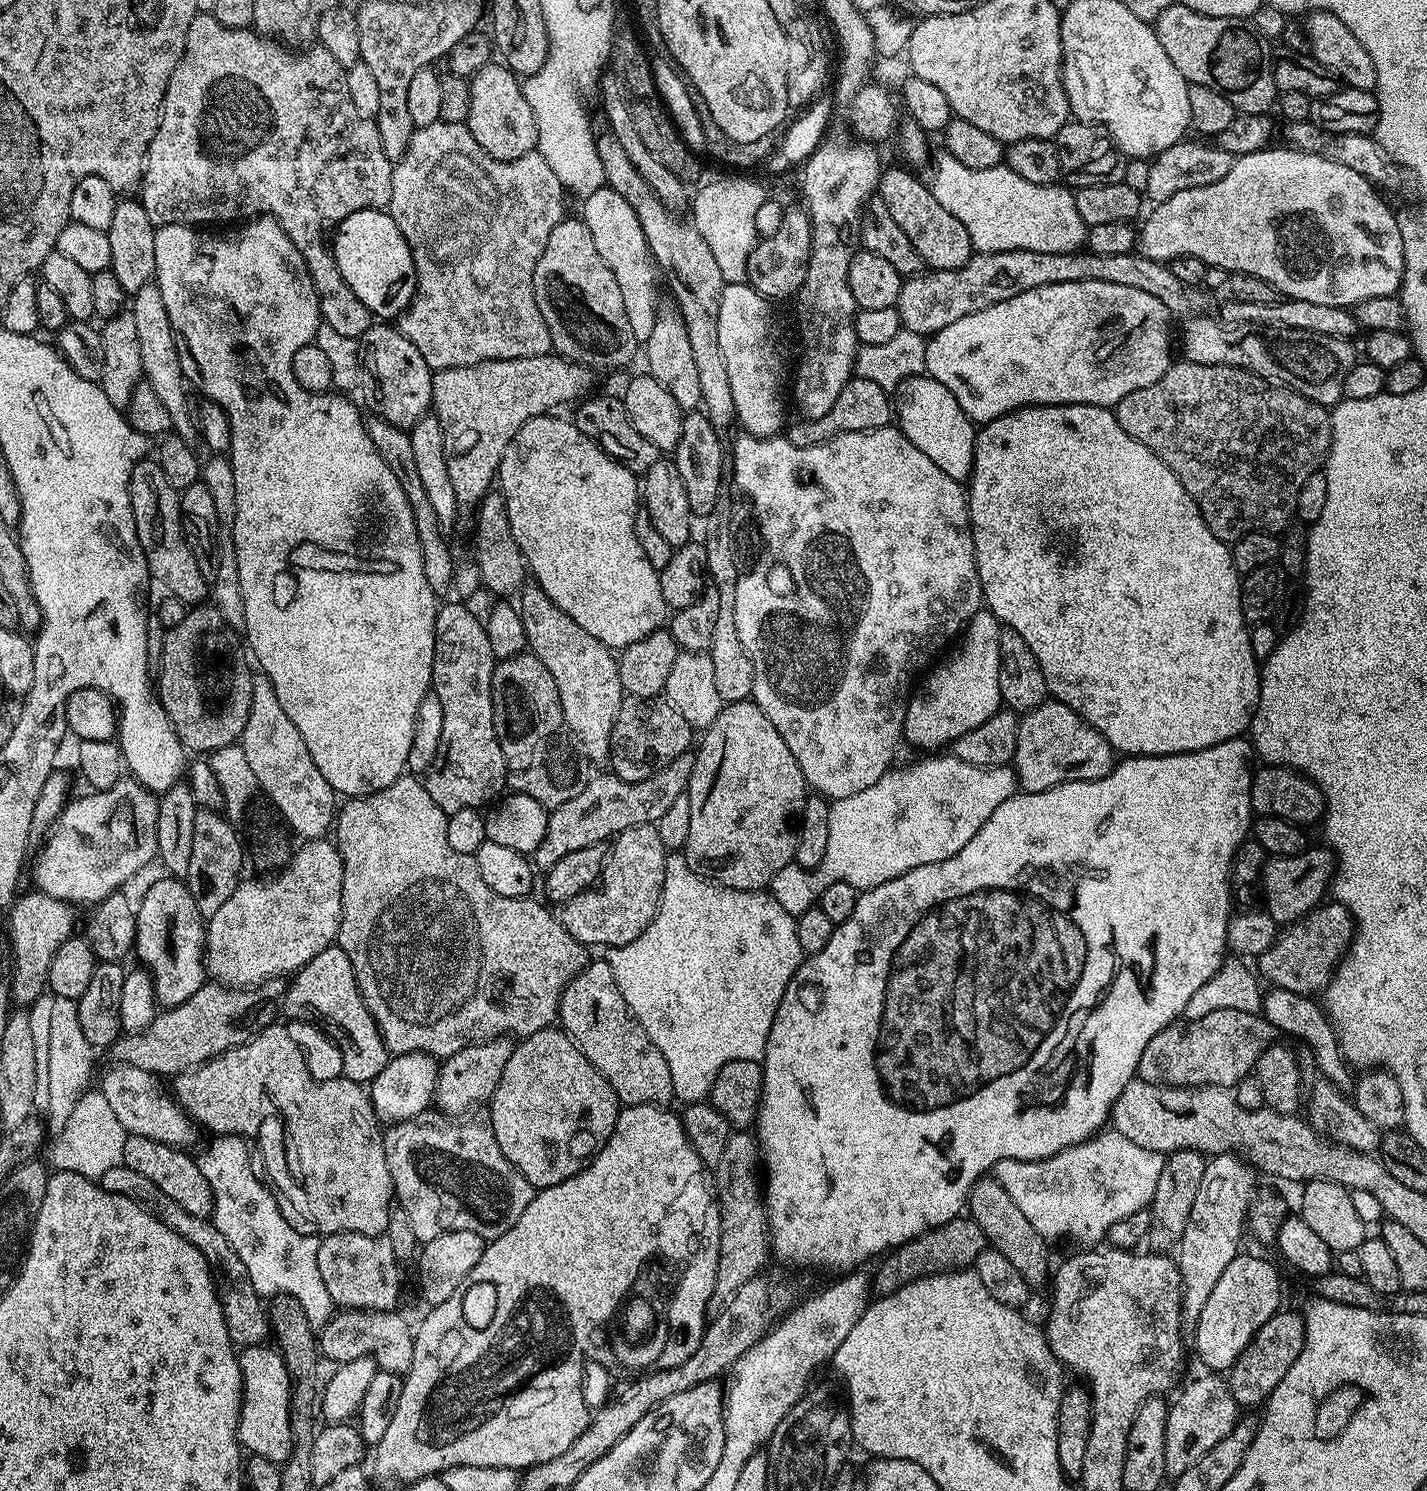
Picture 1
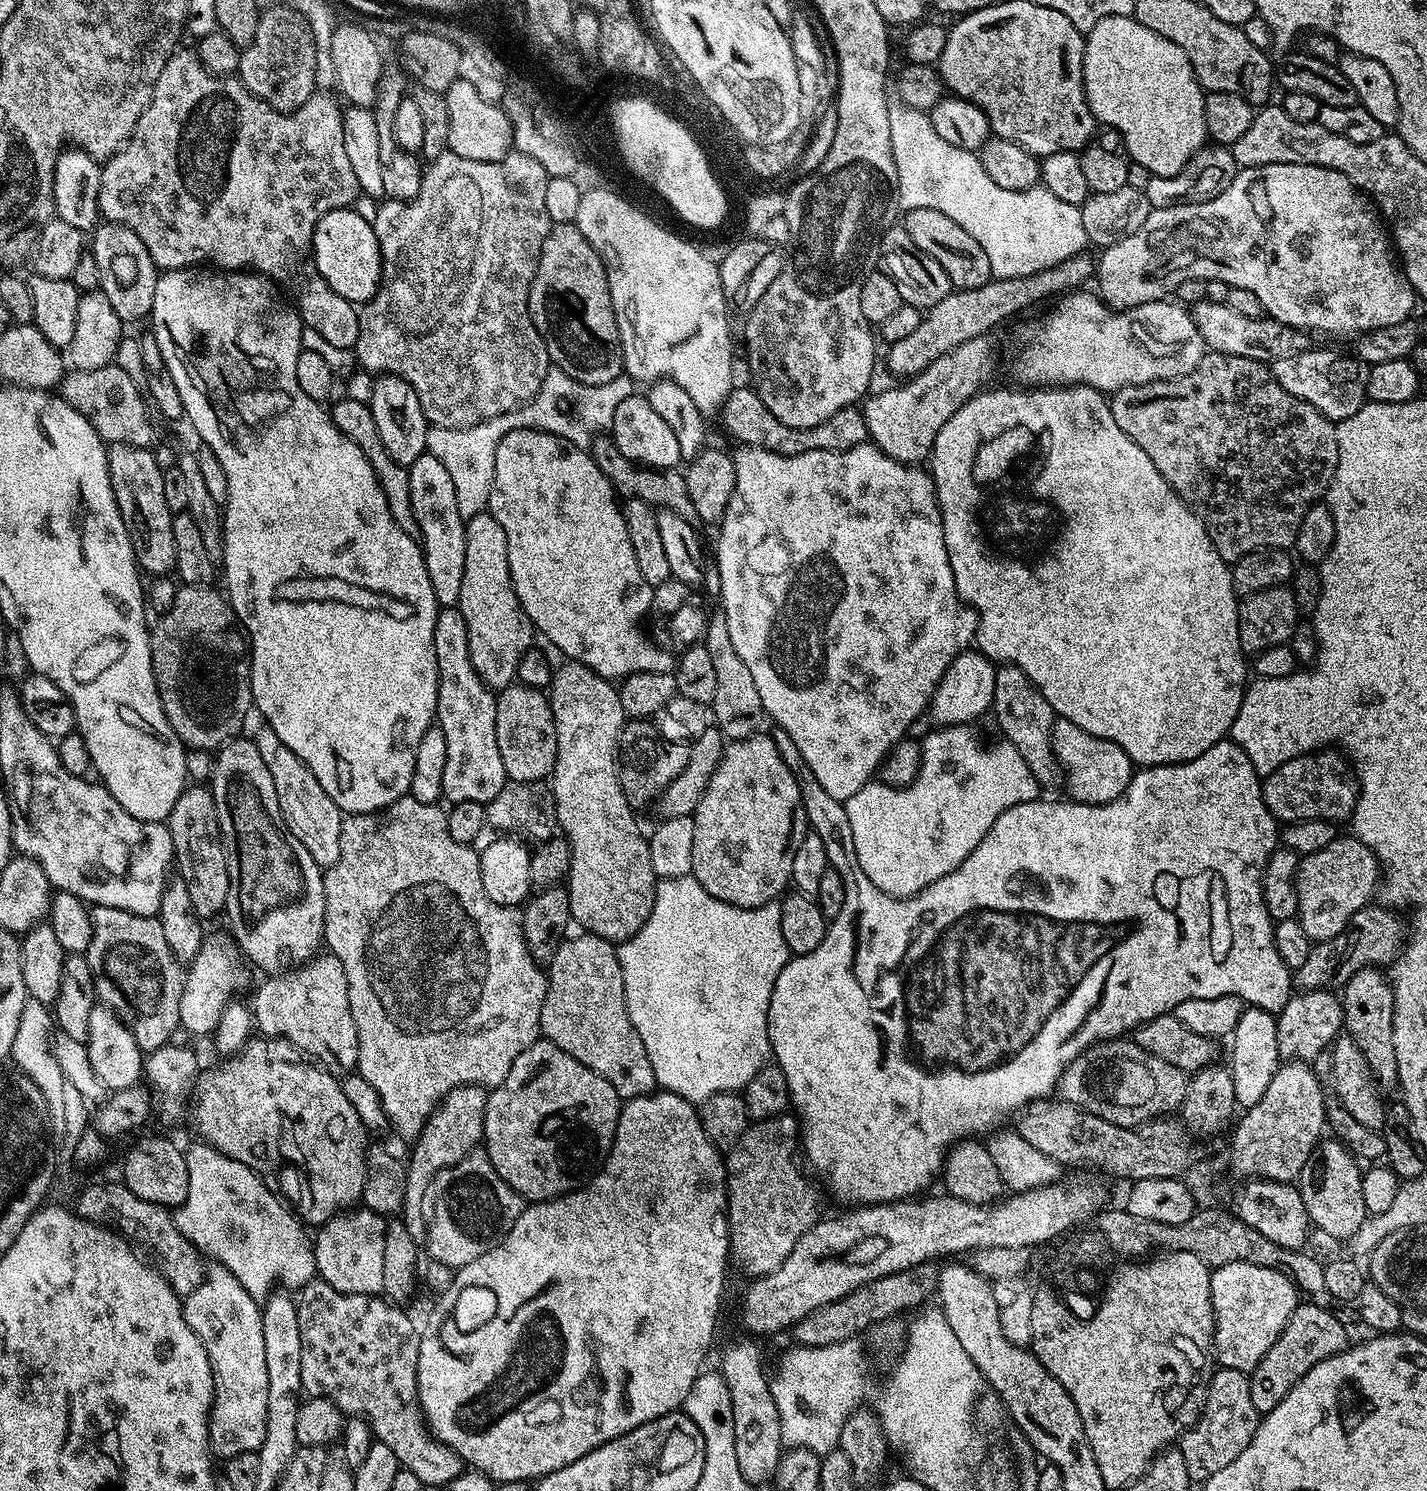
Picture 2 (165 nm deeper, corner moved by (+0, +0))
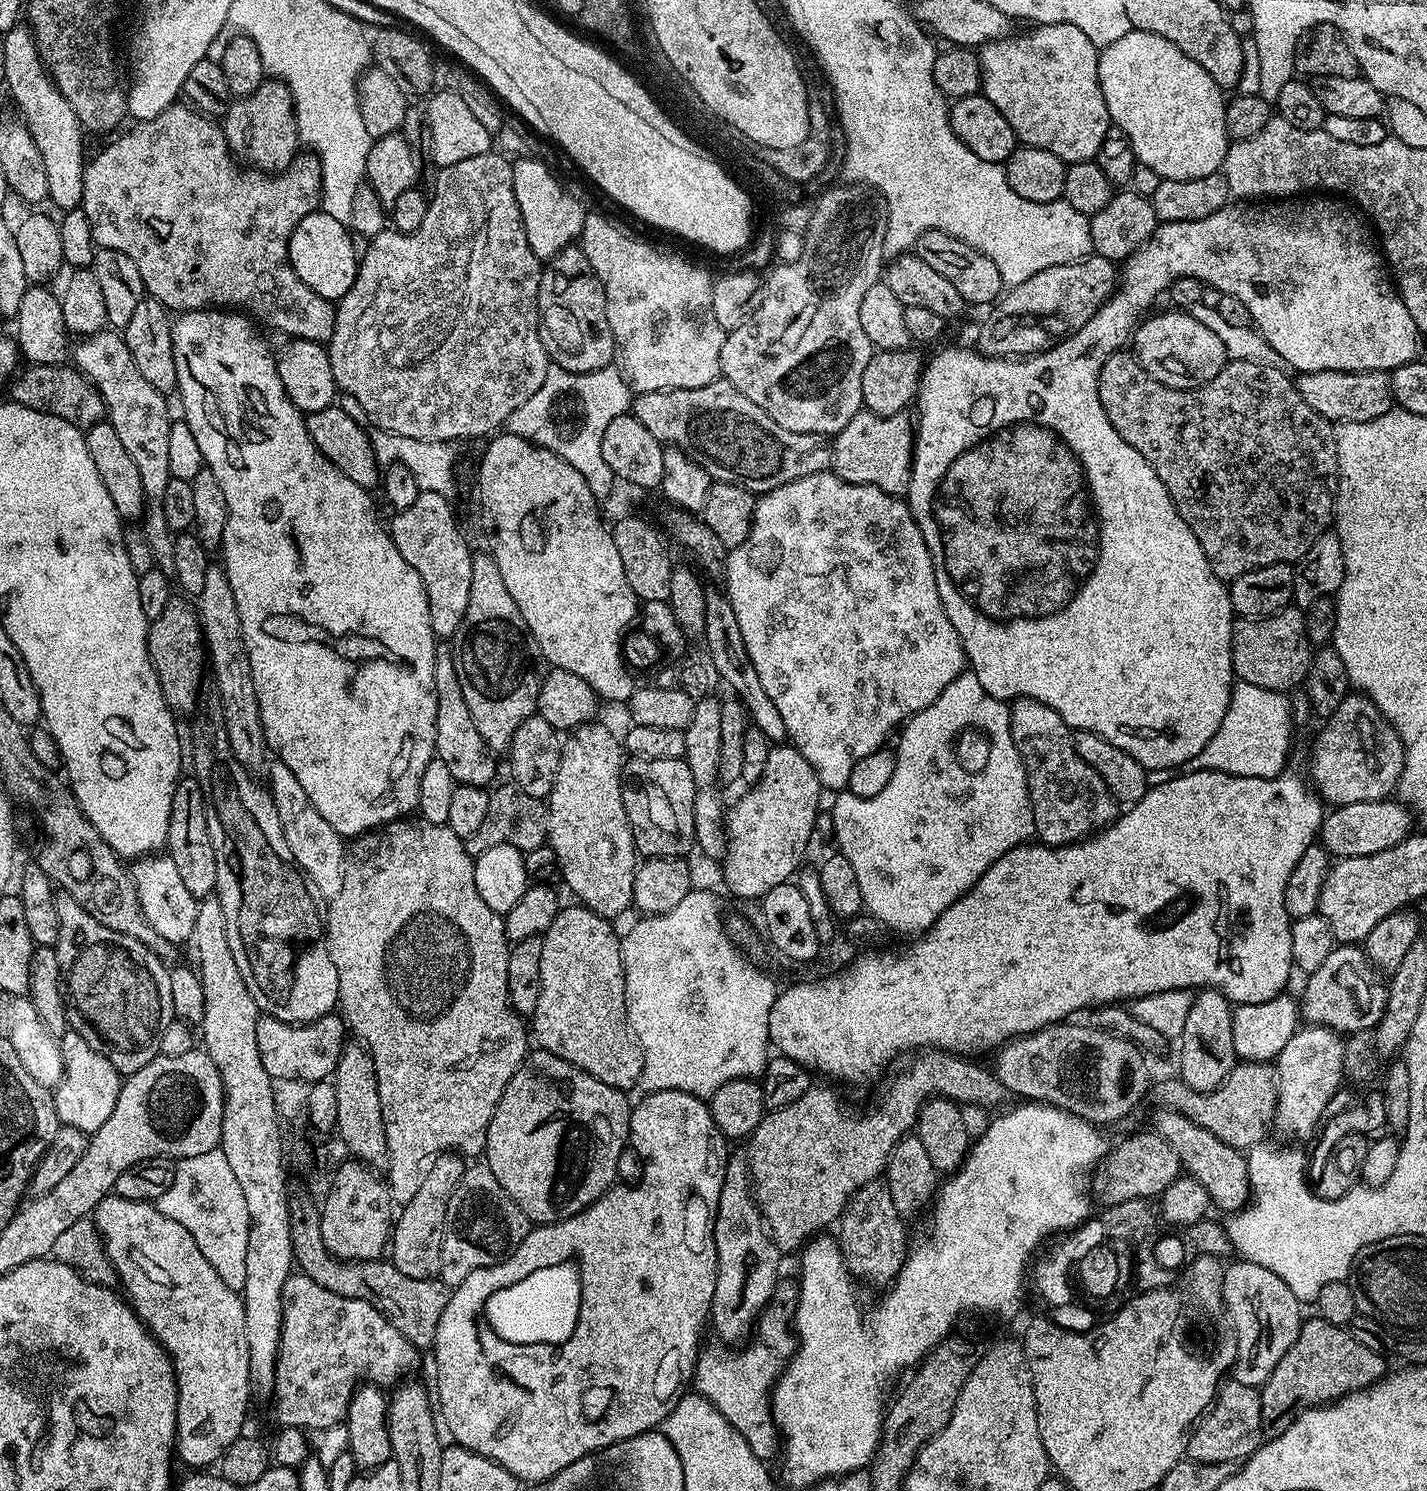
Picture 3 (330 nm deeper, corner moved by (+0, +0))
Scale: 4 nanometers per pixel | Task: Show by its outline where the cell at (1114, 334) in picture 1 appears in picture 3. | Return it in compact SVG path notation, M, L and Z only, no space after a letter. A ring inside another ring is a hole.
M1167 311L1162 313L1161 316L1149 315L1147 318L1141 319L1134 333L1134 345L1136 344L1134 355L1136 359L1153 378L1171 388L1197 388L1206 382L1210 382L1229 361L1226 346L1222 346L1218 334L1212 333L1207 326L1202 326L1202 322L1198 322L1187 311Z

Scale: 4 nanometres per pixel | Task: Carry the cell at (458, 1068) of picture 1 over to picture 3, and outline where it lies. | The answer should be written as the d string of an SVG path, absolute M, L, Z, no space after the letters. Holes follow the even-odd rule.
M441 1154L435 1157L435 1159L423 1169L418 1192L414 1194L414 1198L410 1198L410 1202L399 1209L390 1233L390 1263L394 1265L399 1272L406 1274L406 1278L434 1280L439 1277L442 1242L444 1241L444 1219L448 1213L450 1198L462 1178L465 1167L465 1161L461 1159L459 1155Z

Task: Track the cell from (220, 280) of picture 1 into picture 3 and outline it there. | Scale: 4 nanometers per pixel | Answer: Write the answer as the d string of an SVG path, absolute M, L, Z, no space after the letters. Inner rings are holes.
M216 306L211 308L195 308L193 312L181 312L171 321L174 366L177 367L176 387L178 389L178 395L180 394L180 400L184 403L182 420L188 424L191 433L194 434L194 442L198 442L203 463L214 474L216 484L222 486L222 494L226 494L228 517L226 518L226 530L224 531L222 541L222 553L224 552L222 567L224 573L228 576L230 590L234 590L234 602L238 602L238 618L242 622L242 638L246 646L246 654L250 658L250 674L254 678L254 690L258 698L258 710L260 711L260 721L262 722L262 730L264 731L265 745L270 749L271 755L272 752L276 755L273 757L279 763L290 766L294 778L298 778L299 784L302 785L302 790L306 790L306 798L310 798L314 810L318 810L318 814L322 814L322 818L326 818L326 822L330 822L332 829L342 838L355 838L364 832L373 831L385 824L392 823L394 820L407 817L411 813L408 811L413 811L416 808L416 803L420 797L420 787L422 786L422 774L425 772L428 763L436 756L434 658L436 657L438 637L433 634L432 627L430 626L430 602L426 598L426 586L422 586L422 578L418 578L418 570L414 570L414 566L410 566L410 562L406 562L406 558L402 558L402 554L398 554L398 546L394 546L391 531L385 525L383 528L376 521L376 512L372 509L371 498L368 497L371 496L369 489L358 486L358 482L350 482L350 478L346 478L346 474L338 471L318 450L318 446L314 446L314 442L304 425L306 419L305 413L296 409L294 402L290 402L290 398L282 386L282 380L278 378L274 352L268 348L262 336L260 338L259 334L252 327L254 327L253 321L247 315L241 314L236 310L221 310Z

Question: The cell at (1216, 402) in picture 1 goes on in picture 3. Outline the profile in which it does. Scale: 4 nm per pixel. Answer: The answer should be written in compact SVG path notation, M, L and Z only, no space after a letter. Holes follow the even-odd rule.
M1121 350L1110 354L1098 374L1098 398L1102 398L1102 410L1106 410L1106 418L1122 434L1146 462L1162 478L1178 514L1194 530L1194 538L1198 538L1198 546L1202 546L1202 554L1206 554L1206 562L1210 562L1210 570L1220 580L1231 582L1237 580L1242 574L1250 570L1258 570L1262 566L1271 564L1295 565L1310 546L1314 546L1314 538L1318 538L1323 532L1329 531L1334 520L1334 501L1336 499L1336 481L1338 473L1336 462L1338 449L1336 446L1336 432L1333 425L1326 418L1322 418L1306 402L1302 402L1302 394L1298 394L1293 377L1283 367L1262 366L1258 362L1242 362L1241 360L1229 360L1223 370L1214 379L1197 388L1171 388L1162 382L1158 382L1150 373L1144 370L1139 360L1131 351Z

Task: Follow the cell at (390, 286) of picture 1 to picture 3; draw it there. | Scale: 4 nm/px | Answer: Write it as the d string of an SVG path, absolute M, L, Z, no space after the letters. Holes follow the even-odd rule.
M322 210L306 214L302 222L294 226L294 234L290 234L288 243L288 261L294 274L298 274L298 278L302 278L302 282L322 298L339 302L356 281L358 248L356 252L352 238L349 225L338 222L338 218L330 218L330 214Z

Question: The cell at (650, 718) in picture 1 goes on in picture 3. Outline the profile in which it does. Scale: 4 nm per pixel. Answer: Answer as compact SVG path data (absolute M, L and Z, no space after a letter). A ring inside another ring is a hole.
M632 758L622 768L622 802L632 827L632 837L641 857L687 857L696 843L694 834L694 774L684 759Z

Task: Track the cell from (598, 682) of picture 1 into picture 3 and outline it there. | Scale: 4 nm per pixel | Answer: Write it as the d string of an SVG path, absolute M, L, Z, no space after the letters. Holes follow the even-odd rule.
M589 722L567 733L560 749L560 765L552 793L546 798L548 810L547 846L556 856L559 875L577 896L579 903L605 918L620 916L633 907L634 874L638 867L636 843L622 802L622 744L601 722Z

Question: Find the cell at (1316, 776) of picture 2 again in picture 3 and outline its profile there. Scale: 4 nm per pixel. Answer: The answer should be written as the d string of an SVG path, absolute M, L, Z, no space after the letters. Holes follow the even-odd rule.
M1349 694L1325 724L1308 756L1307 779L1321 801L1339 806L1389 799L1404 769L1404 744L1378 706L1363 694Z

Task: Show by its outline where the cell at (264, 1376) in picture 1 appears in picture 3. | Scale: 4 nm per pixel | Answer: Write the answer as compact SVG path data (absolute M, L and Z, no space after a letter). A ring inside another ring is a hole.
M109 1194L106 1199L97 1206L94 1213L94 1223L96 1229L100 1231L100 1238L104 1242L104 1254L107 1263L112 1263L116 1267L116 1276L120 1279L119 1287L126 1293L126 1299L136 1312L136 1317L144 1323L145 1328L155 1336L161 1348L168 1354L169 1360L172 1361L172 1371L176 1374L176 1447L175 1455L184 1464L189 1464L189 1469L204 1470L209 1466L215 1465L221 1454L226 1450L226 1446L230 1446L230 1442L234 1442L245 1431L244 1419L248 1416L248 1396L250 1397L250 1354L246 1346L246 1318L244 1317L244 1301L241 1293L230 1290L230 1286L226 1286L226 1282L222 1282L222 1278L218 1278L218 1270L214 1270L214 1266L210 1266L210 1262L206 1262L206 1257L202 1255L202 1250L198 1250L198 1242L194 1242L194 1238L190 1234L190 1230L186 1230L186 1226L182 1226L182 1222L174 1222L174 1218L166 1218L166 1214L162 1214L155 1203L147 1200L127 1200L115 1194Z

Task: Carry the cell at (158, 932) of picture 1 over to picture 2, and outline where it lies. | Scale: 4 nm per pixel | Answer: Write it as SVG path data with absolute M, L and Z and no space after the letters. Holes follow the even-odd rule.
M97 907L91 909L91 914L92 937L86 955L99 1003L116 1013L134 1034L137 1045L144 1054L157 1052L175 1037L172 1035L180 1028L178 1002L182 1002L185 969L166 944L162 926L156 916L139 916L117 908Z

